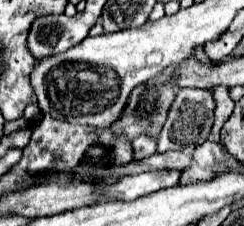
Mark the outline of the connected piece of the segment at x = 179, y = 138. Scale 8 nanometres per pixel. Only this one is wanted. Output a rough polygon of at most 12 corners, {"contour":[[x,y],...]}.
{"contour":[[183,88],[157,138],[157,152],[209,138],[211,90]]}

